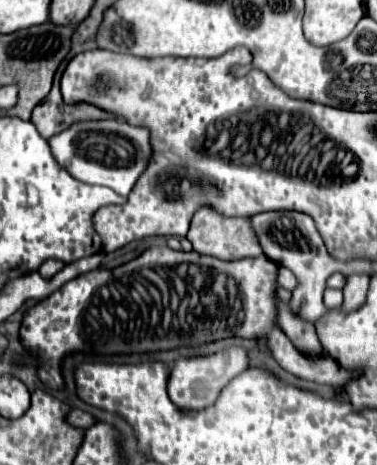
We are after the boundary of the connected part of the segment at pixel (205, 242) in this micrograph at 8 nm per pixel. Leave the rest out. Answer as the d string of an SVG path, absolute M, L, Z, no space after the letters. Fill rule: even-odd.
M199 206L191 220L191 228L187 234L189 242L193 244L193 250L205 256L215 256L219 260L239 260L249 256L261 256L263 250L259 246L259 238L251 226L249 218L225 218L211 206Z

